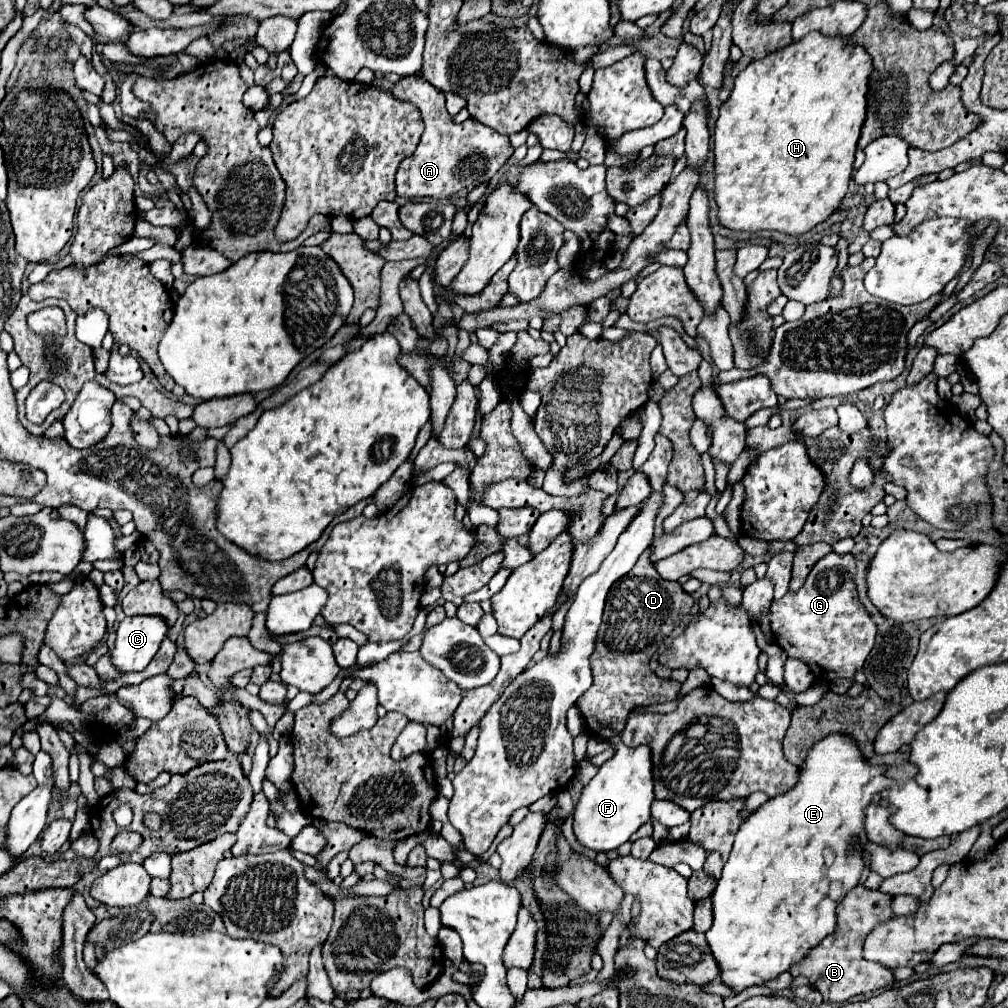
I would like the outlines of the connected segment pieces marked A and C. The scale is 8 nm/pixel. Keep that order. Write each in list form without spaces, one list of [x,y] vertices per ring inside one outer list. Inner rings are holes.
[[[405,76],[399,84],[387,80],[373,80],[375,86],[393,92],[393,96],[413,102],[423,116],[425,130],[421,134],[419,146],[413,156],[405,158],[397,170],[397,196],[405,198],[465,198],[475,186],[489,182],[499,168],[511,158],[513,148],[509,138],[495,132],[493,128],[469,118],[463,124],[453,122],[445,108],[445,94],[433,88],[421,76]]]
[[[127,616],[117,628],[113,664],[123,672],[143,670],[167,638],[167,628],[161,616]]]

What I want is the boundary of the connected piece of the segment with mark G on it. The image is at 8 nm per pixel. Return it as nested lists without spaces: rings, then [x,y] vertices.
[[[829,552],[813,566],[799,592],[787,592],[771,604],[769,622],[775,642],[789,658],[805,662],[819,682],[833,682],[835,678],[853,680],[863,670],[875,644],[877,626],[859,602],[855,574],[857,560],[853,554]]]

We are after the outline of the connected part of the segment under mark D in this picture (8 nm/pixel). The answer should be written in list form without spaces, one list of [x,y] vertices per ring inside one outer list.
[[[651,548],[639,556],[629,574],[621,576],[621,580],[613,584],[605,602],[603,624],[595,640],[595,652],[591,654],[593,684],[577,700],[577,708],[587,722],[587,730],[595,738],[611,740],[625,728],[631,708],[669,702],[677,698],[683,686],[673,678],[659,678],[649,670],[649,662],[665,642],[663,638],[669,636],[669,632],[679,626],[687,614],[691,614],[695,600],[679,582],[663,580],[657,574],[655,562],[649,562],[649,556]]]

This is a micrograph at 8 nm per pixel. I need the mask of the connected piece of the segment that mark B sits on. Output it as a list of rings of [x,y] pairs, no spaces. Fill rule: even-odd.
[[[857,884],[851,890],[851,898],[845,896],[837,906],[837,928],[833,934],[829,934],[825,940],[821,940],[819,946],[809,950],[809,956],[805,960],[797,962],[793,968],[789,968],[791,976],[805,976],[809,984],[821,992],[823,1000],[829,1004],[845,1002],[853,996],[867,994],[879,988],[885,988],[895,982],[893,970],[885,968],[881,964],[873,964],[861,956],[861,948],[865,942],[865,936],[873,932],[877,924],[883,924],[885,920],[891,920],[895,914],[891,910],[893,896],[883,894],[879,890],[869,890],[863,884]]]

